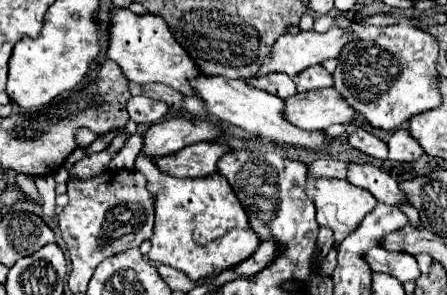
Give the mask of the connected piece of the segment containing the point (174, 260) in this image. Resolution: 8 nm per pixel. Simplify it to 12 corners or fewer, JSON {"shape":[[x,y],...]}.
{"shape":[[228,179],[152,185],[150,261],[212,277],[260,239]]}

